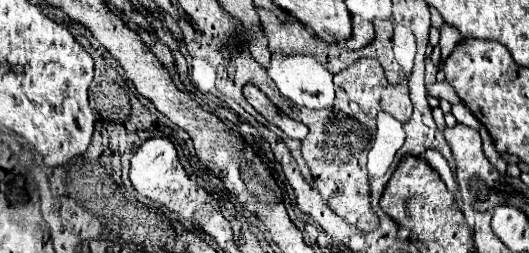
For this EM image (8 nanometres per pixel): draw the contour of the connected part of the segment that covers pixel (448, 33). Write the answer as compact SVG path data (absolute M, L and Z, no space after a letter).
M444 24L442 28L440 28L440 64L438 64L438 68L442 70L442 66L444 66L444 60L452 54L452 50L456 48L456 44L462 40L462 36L460 36L460 32L456 32L456 28L454 26L448 26L448 24Z

